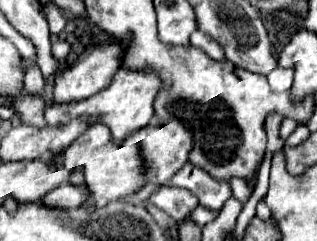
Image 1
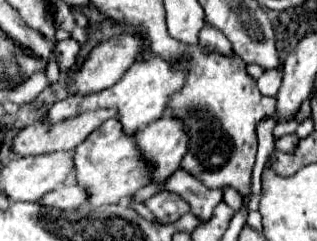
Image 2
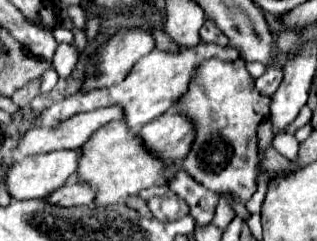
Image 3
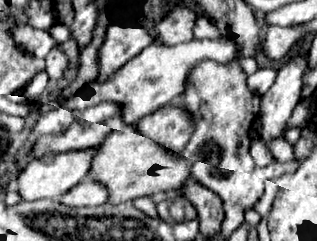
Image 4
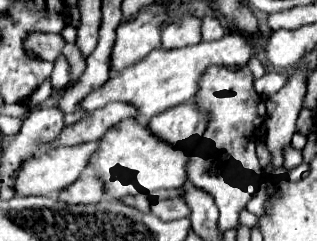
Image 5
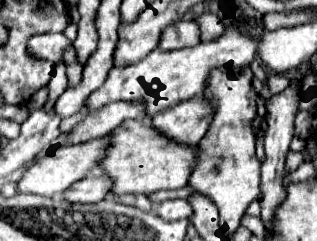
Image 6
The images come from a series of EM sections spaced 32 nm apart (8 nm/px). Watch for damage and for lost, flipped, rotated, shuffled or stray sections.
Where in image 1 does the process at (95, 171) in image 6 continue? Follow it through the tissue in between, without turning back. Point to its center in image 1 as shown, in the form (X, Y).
(69, 196)

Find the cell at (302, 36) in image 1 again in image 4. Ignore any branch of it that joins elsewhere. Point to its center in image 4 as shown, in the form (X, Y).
(276, 105)

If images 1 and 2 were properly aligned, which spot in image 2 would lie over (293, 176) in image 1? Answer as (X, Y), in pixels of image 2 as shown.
(284, 180)

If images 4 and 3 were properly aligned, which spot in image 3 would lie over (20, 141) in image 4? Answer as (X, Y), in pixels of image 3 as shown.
(13, 139)

